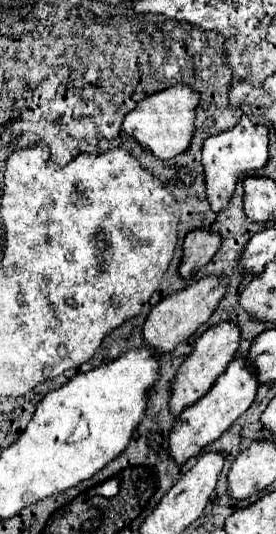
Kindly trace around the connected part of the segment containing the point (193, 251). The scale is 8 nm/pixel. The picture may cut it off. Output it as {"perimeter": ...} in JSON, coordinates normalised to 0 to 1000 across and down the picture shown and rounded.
{"perimeter":[[[699,431],[678,438],[663,453],[663,483],[649,494],[649,517],[685,524],[707,509],[743,498],[793,464],[793,438],[764,438],[750,431]]]}

